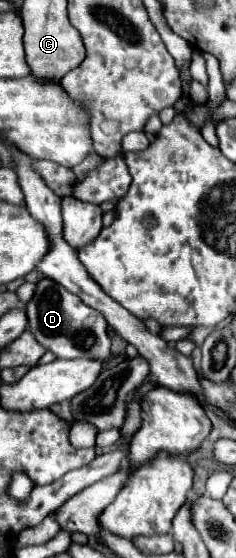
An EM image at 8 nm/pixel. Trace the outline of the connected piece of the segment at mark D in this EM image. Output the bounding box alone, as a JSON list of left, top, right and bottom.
[26,278,112,360]

